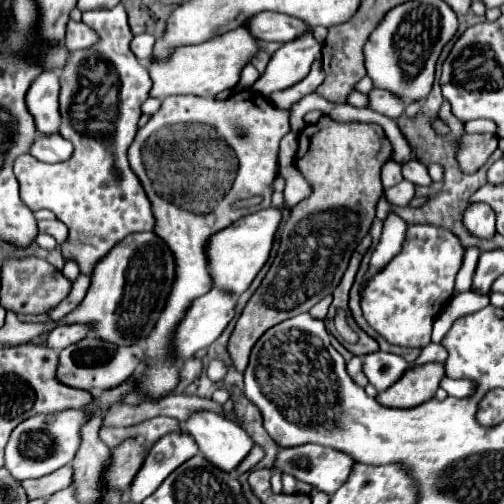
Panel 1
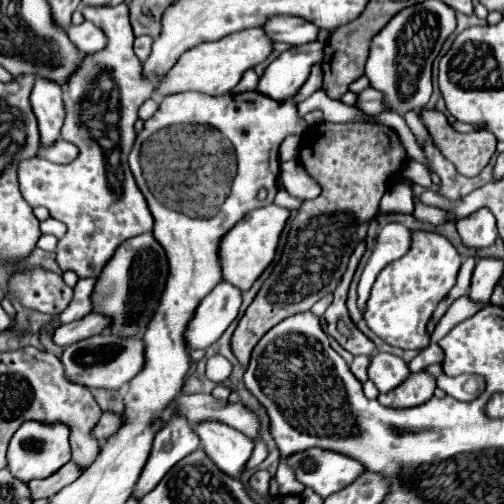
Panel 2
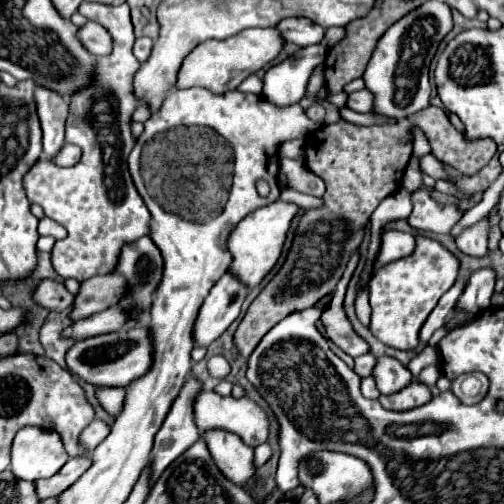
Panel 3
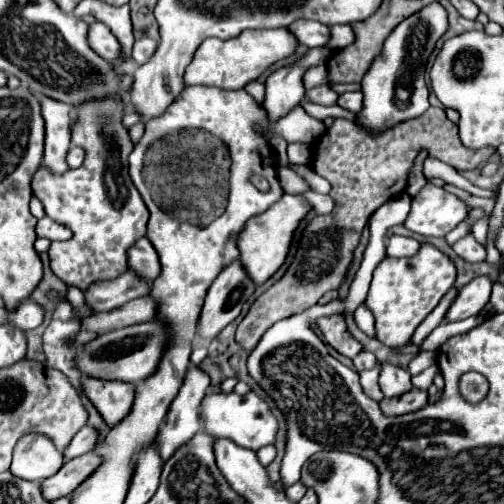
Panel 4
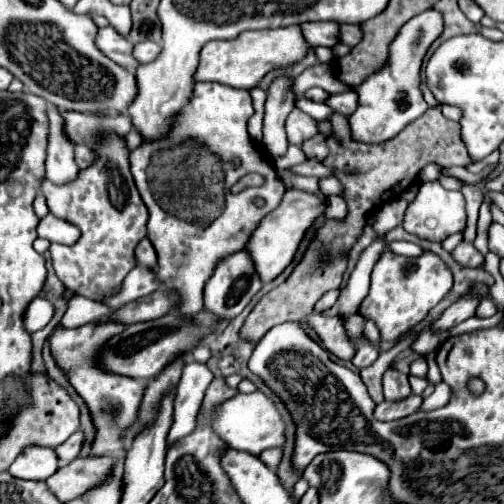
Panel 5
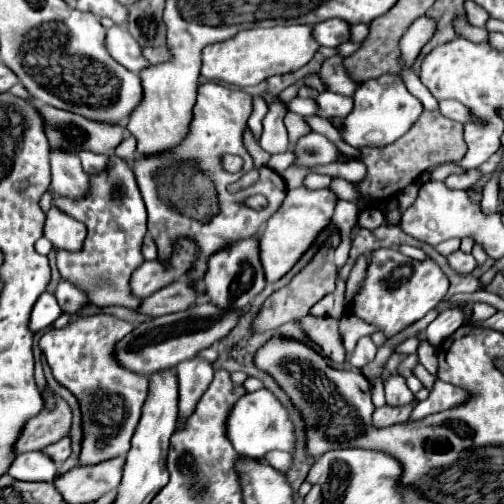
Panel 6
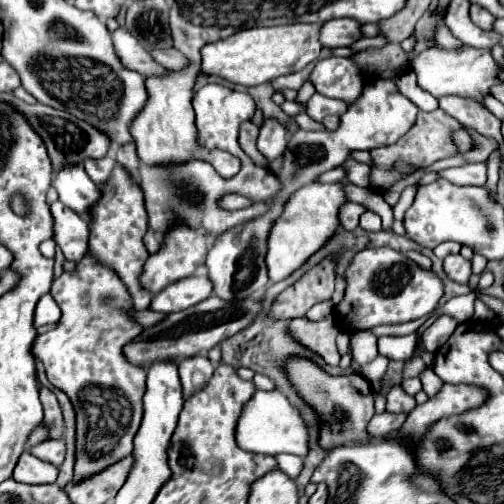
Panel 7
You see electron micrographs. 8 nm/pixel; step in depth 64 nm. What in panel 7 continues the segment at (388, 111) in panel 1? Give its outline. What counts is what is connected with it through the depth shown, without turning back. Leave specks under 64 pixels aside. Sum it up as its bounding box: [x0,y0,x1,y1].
[306,94,348,120]

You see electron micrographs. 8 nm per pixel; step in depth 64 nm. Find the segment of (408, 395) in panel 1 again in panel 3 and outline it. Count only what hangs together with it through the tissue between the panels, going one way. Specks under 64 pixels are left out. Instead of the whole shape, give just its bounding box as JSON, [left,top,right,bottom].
[380,380,432,410]

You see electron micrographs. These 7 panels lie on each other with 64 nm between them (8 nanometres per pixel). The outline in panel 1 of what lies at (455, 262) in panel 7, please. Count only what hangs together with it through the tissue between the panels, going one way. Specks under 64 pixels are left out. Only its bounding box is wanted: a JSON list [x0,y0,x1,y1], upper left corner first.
[464,202,496,238]

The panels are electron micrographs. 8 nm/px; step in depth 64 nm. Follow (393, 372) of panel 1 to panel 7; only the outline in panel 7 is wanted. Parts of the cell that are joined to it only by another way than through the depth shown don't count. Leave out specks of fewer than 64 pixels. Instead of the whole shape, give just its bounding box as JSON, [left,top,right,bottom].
[386,384,416,412]

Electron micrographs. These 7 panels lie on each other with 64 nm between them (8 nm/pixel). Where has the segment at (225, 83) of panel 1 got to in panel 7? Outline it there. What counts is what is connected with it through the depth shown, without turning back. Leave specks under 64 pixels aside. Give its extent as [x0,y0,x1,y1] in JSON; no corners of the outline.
[202,24,322,86]

